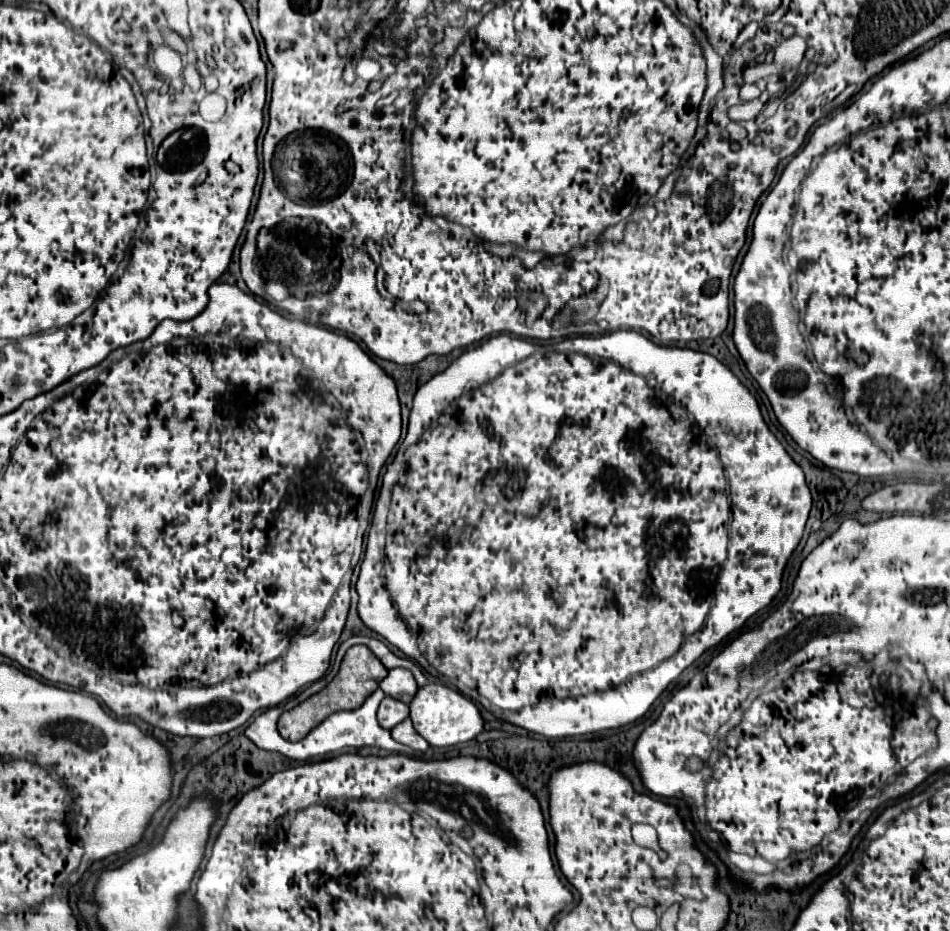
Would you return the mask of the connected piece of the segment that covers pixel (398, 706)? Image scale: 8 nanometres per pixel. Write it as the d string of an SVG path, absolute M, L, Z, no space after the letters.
M389 696L383 698L383 702L381 702L379 710L377 710L377 722L387 730L391 730L399 722L403 722L407 716L409 716L409 706L405 702L393 700Z

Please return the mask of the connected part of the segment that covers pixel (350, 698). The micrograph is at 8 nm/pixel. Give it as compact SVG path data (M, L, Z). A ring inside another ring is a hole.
M353 646L347 650L339 674L317 694L313 694L311 698L307 698L305 702L301 702L299 706L287 710L281 718L279 718L279 734L289 740L289 742L299 742L303 740L315 726L319 726L329 714L339 712L339 710L351 710L351 708L359 708L369 694L373 694L379 688L379 682L387 676L387 668L379 662L379 658L375 658L371 654L371 650L367 646Z

